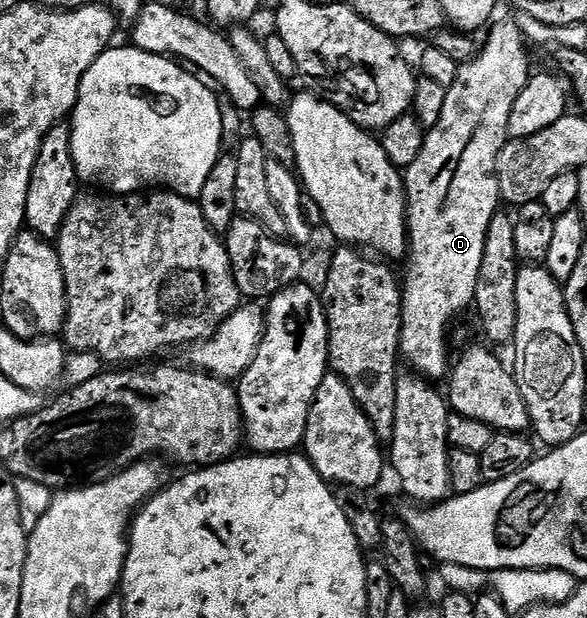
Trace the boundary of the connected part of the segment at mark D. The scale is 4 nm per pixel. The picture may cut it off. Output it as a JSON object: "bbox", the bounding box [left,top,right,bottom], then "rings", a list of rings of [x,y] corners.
{"bbox":[400,20,531,379],"rings":[[[516,20],[499,21],[488,30],[489,38],[485,45],[483,41],[477,56],[458,68],[455,83],[447,86],[447,103],[443,103],[439,123],[426,132],[423,152],[403,173],[409,231],[409,274],[403,277],[400,356],[404,364],[405,361],[409,364],[406,366],[410,370],[426,379],[444,378],[450,372],[449,328],[465,308],[473,305],[475,299],[475,283],[479,283],[479,267],[483,267],[487,227],[491,227],[491,219],[502,204],[497,164],[505,142],[510,140],[511,107],[515,107],[515,99],[519,99],[531,76],[529,53],[525,50],[527,38],[520,24]]]}

